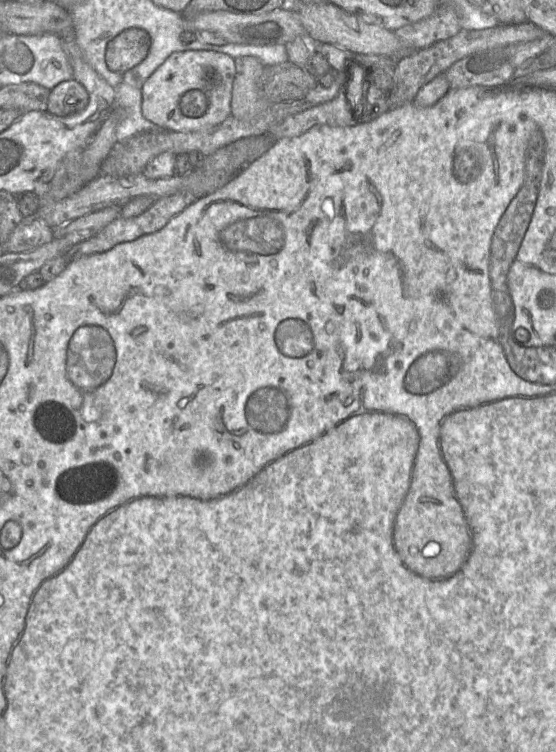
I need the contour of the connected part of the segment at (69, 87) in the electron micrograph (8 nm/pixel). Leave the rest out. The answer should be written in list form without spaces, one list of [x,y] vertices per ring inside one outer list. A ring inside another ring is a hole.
[[[75,79],[60,82],[51,89],[47,111],[56,116],[68,116],[83,110],[89,101],[87,90]]]

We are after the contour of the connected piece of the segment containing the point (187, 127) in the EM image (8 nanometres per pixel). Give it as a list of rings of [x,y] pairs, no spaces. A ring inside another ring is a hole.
[[[185,50],[171,54],[141,87],[144,118],[174,132],[196,132],[222,123],[231,115],[235,59],[214,50]]]

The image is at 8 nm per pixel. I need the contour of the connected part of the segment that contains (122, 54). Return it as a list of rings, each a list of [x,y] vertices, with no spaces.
[[[129,28],[114,37],[106,47],[105,62],[109,70],[123,74],[147,56],[151,37],[141,28]]]

